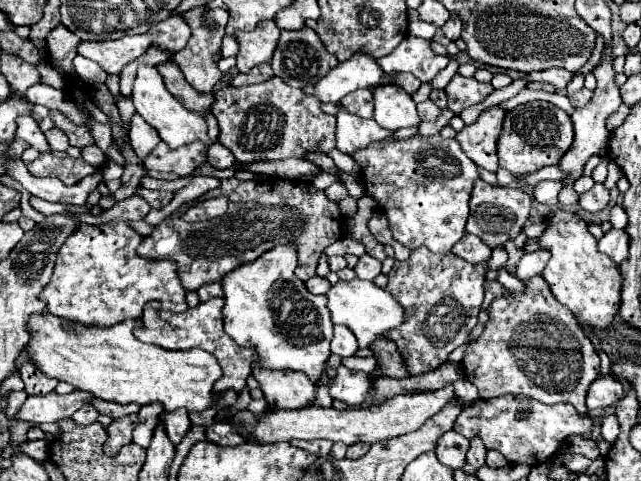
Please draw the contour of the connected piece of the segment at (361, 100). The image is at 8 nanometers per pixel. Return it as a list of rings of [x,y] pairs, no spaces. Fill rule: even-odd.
[[[357,90],[341,98],[341,106],[361,118],[373,116],[373,92],[371,90]]]

